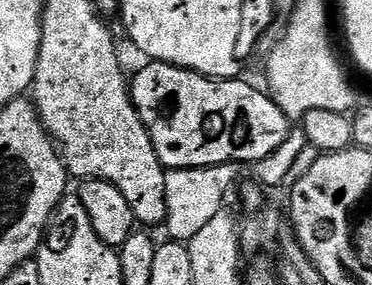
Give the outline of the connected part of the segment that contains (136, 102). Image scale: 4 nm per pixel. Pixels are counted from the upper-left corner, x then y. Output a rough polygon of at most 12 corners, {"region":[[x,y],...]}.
{"region":[[149,61],[129,95],[166,170],[254,165],[291,119],[262,88]]}

